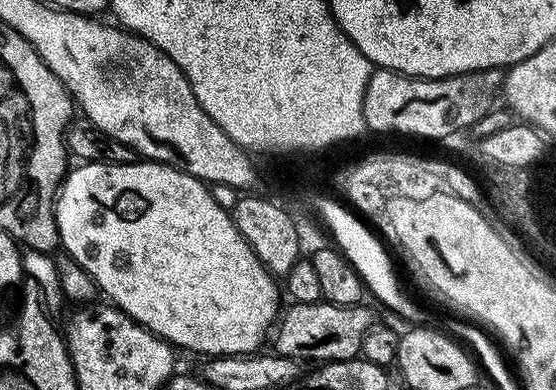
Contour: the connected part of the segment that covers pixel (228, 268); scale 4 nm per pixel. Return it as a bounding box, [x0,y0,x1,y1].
[54,162,280,357]

